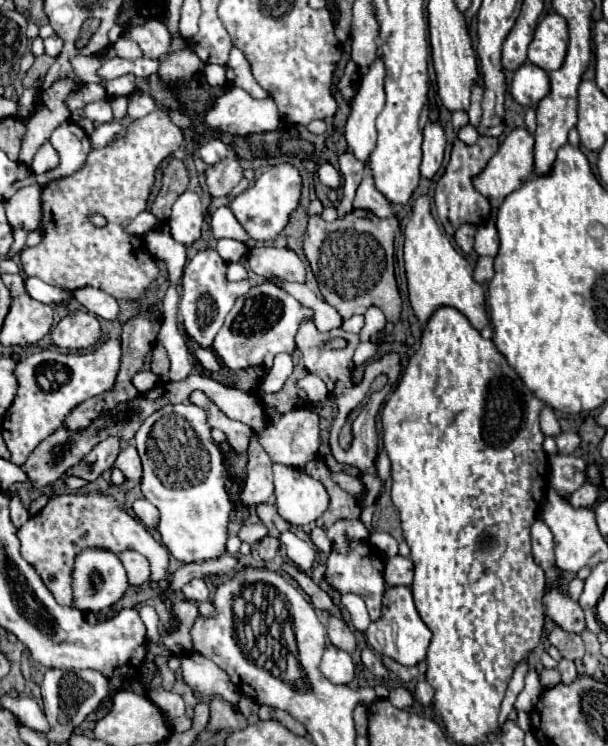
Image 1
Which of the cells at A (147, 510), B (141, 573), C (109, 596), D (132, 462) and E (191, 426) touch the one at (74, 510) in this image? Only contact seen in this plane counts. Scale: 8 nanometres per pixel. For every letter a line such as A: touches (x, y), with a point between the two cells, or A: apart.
A: touches (137, 519)
B: touches (143, 555)
C: touches (74, 562)
D: apart
E: touches (164, 546)

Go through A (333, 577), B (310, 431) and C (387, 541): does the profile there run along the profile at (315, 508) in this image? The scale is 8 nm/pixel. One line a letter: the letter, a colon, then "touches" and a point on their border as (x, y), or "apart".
A: apart
B: touches (288, 465)
C: apart

